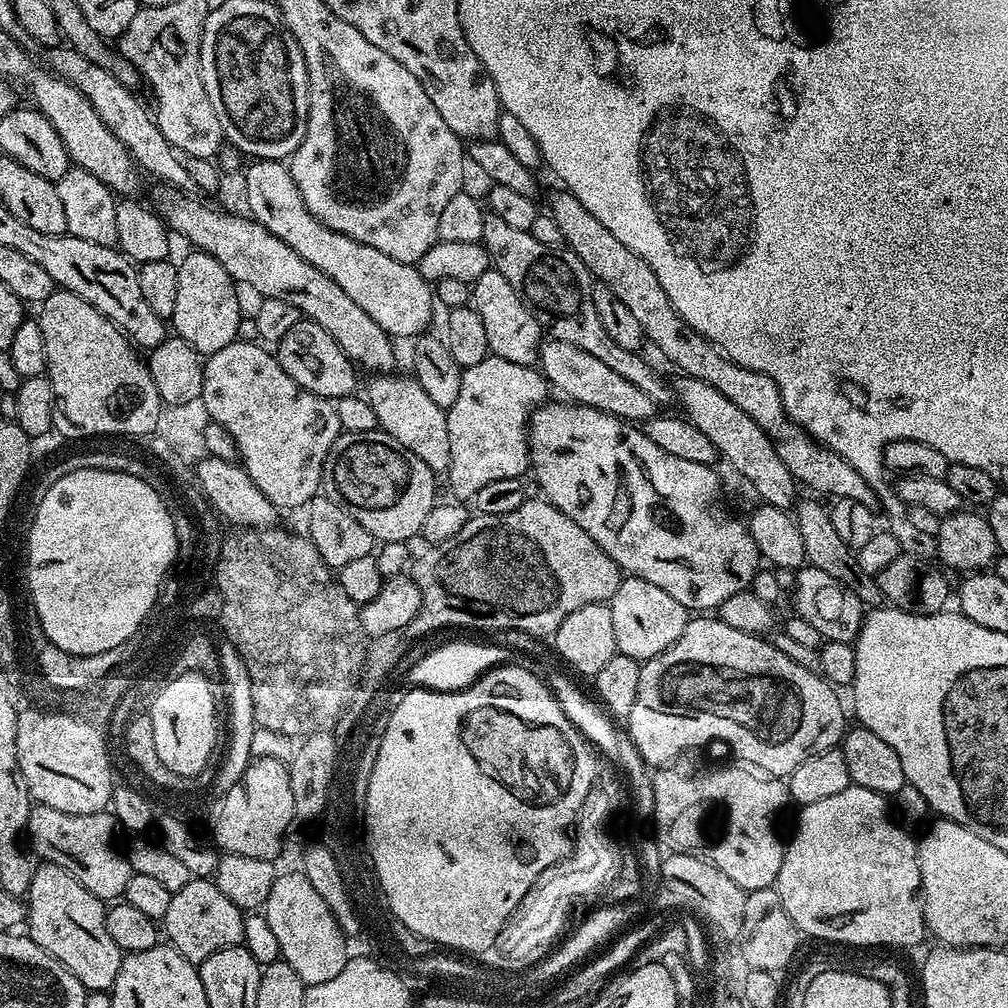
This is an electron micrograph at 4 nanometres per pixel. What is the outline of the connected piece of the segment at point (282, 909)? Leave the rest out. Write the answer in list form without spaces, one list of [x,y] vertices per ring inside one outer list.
[[[288,870],[277,875],[274,886],[270,886],[270,894],[266,898],[262,914],[266,922],[270,922],[272,931],[278,938],[282,959],[290,965],[294,974],[298,974],[298,978],[306,978],[306,986],[312,984],[314,948],[328,948],[330,918],[334,918],[330,906],[322,902],[318,890],[310,886],[310,882],[302,873]]]

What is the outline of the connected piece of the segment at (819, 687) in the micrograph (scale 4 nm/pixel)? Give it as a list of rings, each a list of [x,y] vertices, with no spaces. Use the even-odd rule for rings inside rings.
[[[719,618],[689,619],[686,630],[662,654],[643,661],[638,678],[638,698],[626,718],[627,739],[631,740],[641,761],[649,769],[660,770],[691,748],[711,740],[729,744],[745,765],[773,778],[787,778],[806,758],[843,741],[846,731],[844,708],[836,697],[837,689],[820,672],[811,672],[786,658],[767,639],[742,630],[731,629]]]

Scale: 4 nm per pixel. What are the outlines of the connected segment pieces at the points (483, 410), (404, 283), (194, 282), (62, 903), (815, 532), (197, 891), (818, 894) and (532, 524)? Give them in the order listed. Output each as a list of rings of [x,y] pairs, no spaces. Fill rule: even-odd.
[[[489,354],[478,366],[462,371],[462,386],[454,406],[446,410],[450,434],[450,462],[446,479],[453,497],[474,498],[486,482],[521,478],[530,468],[526,421],[541,402],[549,399],[550,385],[535,367],[506,362]]]
[[[256,160],[249,164],[252,165],[243,175],[253,220],[266,226],[270,234],[282,238],[294,254],[306,258],[306,262],[334,278],[334,282],[338,282],[338,286],[342,286],[342,290],[346,290],[346,294],[350,294],[350,298],[354,298],[354,302],[358,302],[358,306],[362,306],[388,336],[415,338],[429,331],[434,288],[422,278],[417,265],[398,262],[398,258],[390,258],[390,254],[382,254],[382,250],[374,250],[374,246],[354,242],[354,238],[346,238],[346,234],[322,226],[322,222],[306,210],[287,163]]]
[[[189,251],[184,261],[176,264],[178,278],[178,294],[174,294],[174,314],[170,324],[175,335],[181,336],[194,350],[201,354],[211,354],[222,350],[222,346],[230,346],[236,339],[238,322],[242,318],[240,312],[240,296],[238,285],[209,252]]]
[[[44,862],[33,871],[26,897],[26,935],[46,954],[62,962],[88,992],[111,990],[120,969],[122,953],[114,938],[110,938],[110,930],[106,930],[105,911],[105,901],[90,894],[62,866]]]
[[[801,499],[794,508],[794,519],[798,526],[798,534],[802,534],[802,546],[804,547],[804,559],[811,567],[823,570],[825,574],[830,574],[837,582],[842,582],[846,590],[854,590],[858,598],[866,606],[880,606],[885,603],[882,590],[878,586],[876,577],[866,574],[862,566],[858,566],[855,551],[842,542],[836,531],[834,531],[834,522],[832,521],[831,511],[824,508],[816,500]]]
[[[194,878],[182,886],[182,890],[172,894],[162,921],[162,932],[168,935],[165,936],[167,943],[199,966],[203,960],[210,958],[210,954],[244,943],[244,918],[241,908],[234,906],[234,902],[218,890],[215,882],[208,878]]]
[[[852,784],[846,790],[841,790],[830,798],[821,798],[818,802],[810,802],[799,809],[800,817],[796,820],[796,833],[793,834],[792,841],[790,839],[787,841],[782,866],[778,870],[778,878],[774,886],[778,890],[778,894],[782,894],[782,906],[786,910],[786,914],[790,914],[790,918],[805,937],[817,936],[820,940],[830,940],[829,942],[833,945],[880,946],[878,944],[901,944],[902,947],[908,948],[926,936],[924,905],[920,891],[920,867],[916,853],[918,844],[914,836],[912,840],[910,833],[903,832],[892,821],[892,816],[888,813],[888,804],[889,801],[874,790],[866,790],[862,786]]]
[[[529,498],[522,502],[522,506],[518,506],[518,510],[510,510],[510,514],[498,514],[497,516],[481,516],[473,515],[466,522],[466,526],[462,526],[462,530],[458,530],[458,534],[454,534],[454,538],[450,538],[441,544],[433,544],[420,557],[415,557],[414,563],[410,568],[412,581],[418,586],[418,590],[422,594],[422,606],[420,613],[417,614],[410,625],[410,632],[413,637],[421,637],[425,633],[433,632],[436,629],[451,629],[451,624],[457,624],[460,628],[492,628],[491,630],[507,630],[526,632],[529,636],[537,638],[551,637],[557,630],[558,626],[562,626],[562,622],[566,622],[566,618],[570,618],[570,614],[574,614],[576,610],[582,610],[582,606],[590,606],[591,604],[603,604],[611,601],[612,595],[618,590],[622,579],[622,570],[610,558],[610,554],[606,554],[606,550],[602,550],[602,546],[598,546],[598,542],[594,542],[594,538],[590,538],[590,534],[586,534],[586,530],[582,530],[582,526],[578,526],[578,522],[574,522],[570,518],[566,518],[566,514],[562,514],[562,510],[558,510],[546,498]]]

